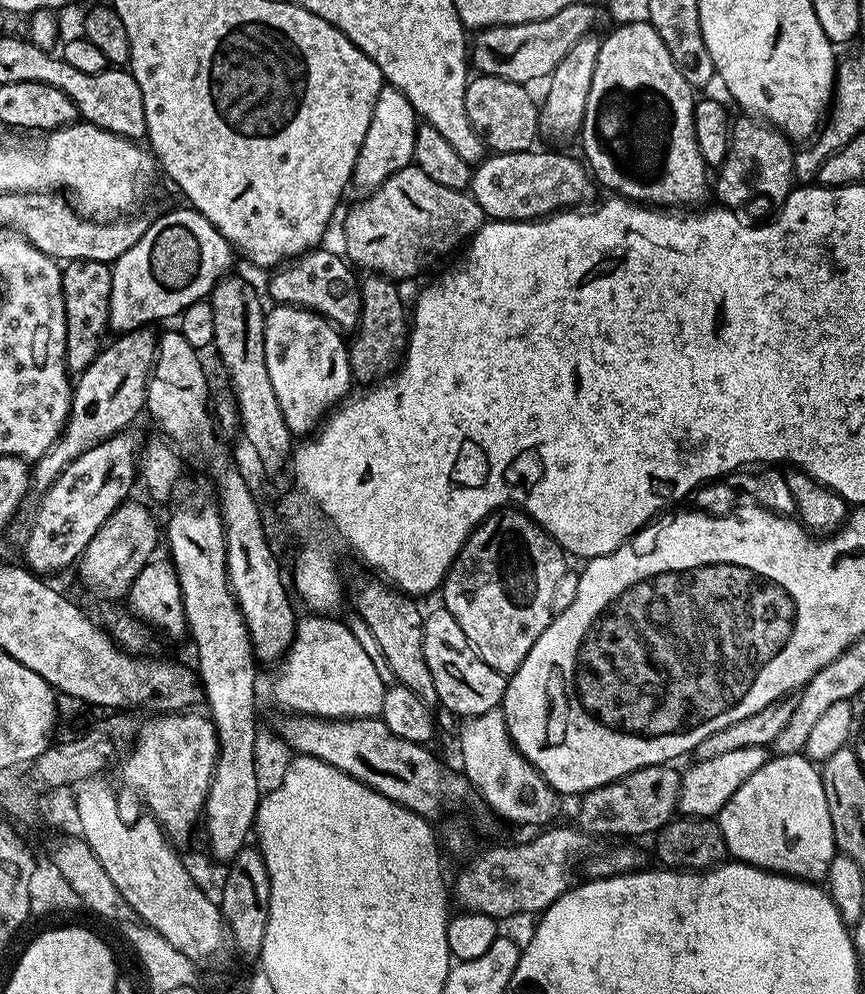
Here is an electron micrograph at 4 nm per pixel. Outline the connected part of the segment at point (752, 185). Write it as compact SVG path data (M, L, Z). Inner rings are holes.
M744 118L748 120L736 120L732 125L732 141L730 142L730 150L726 154L726 158L720 163L718 175L714 180L714 196L716 196L721 205L725 208L740 210L743 204L748 204L751 200L756 200L759 196L765 196L770 203L775 206L783 205L784 199L788 197L788 193L794 187L794 169L792 166L792 158L794 155L793 141L789 140L784 133L779 132L777 128L772 127L767 122L761 122L756 118Z

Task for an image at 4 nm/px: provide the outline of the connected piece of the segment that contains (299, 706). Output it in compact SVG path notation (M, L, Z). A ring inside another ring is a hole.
M306 614L297 621L295 637L292 639L292 644L288 648L288 655L279 663L278 669L280 673L277 674L273 684L272 692L275 700L284 707L285 711L295 715L306 715L306 716L318 716L324 719L373 719L379 717L382 710L383 699L385 698L385 690L387 688L386 682L382 680L382 676L364 648L363 644L358 640L357 636L342 622L334 619L334 616L326 614Z

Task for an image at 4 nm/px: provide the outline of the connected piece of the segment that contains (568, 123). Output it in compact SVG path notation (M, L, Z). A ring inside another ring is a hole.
M589 34L578 38L573 48L566 53L566 58L558 62L552 75L547 77L548 89L544 92L544 104L539 105L539 135L548 140L564 140L567 136L575 137L584 125L586 114L586 98L590 98L590 82L594 82L594 66L598 62L598 50L601 37Z

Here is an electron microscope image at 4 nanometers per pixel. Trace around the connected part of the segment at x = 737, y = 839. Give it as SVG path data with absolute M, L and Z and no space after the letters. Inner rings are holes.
M773 755L738 790L734 798L726 802L718 823L722 838L728 847L728 856L742 864L753 864L768 872L780 872L783 876L795 876L797 880L820 882L830 870L830 862L838 854L834 826L830 822L830 806L826 806L826 790L821 769L807 755Z

